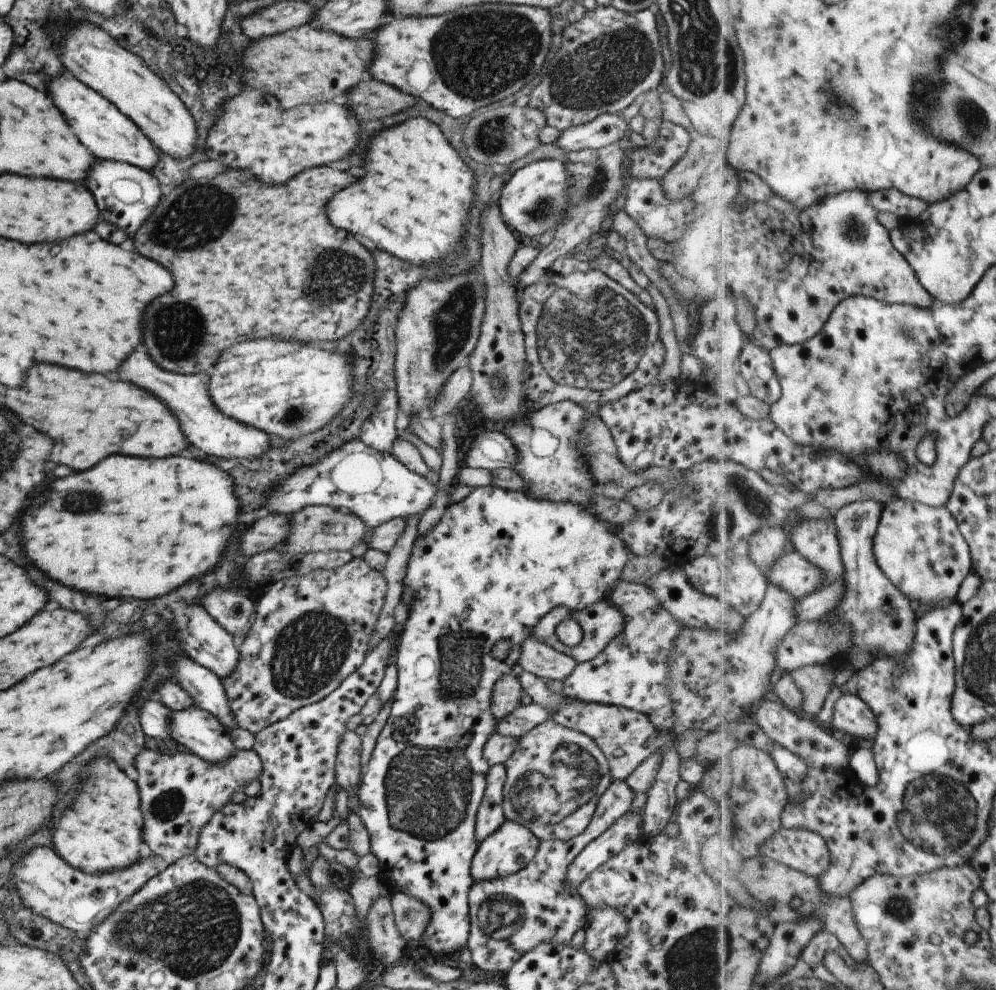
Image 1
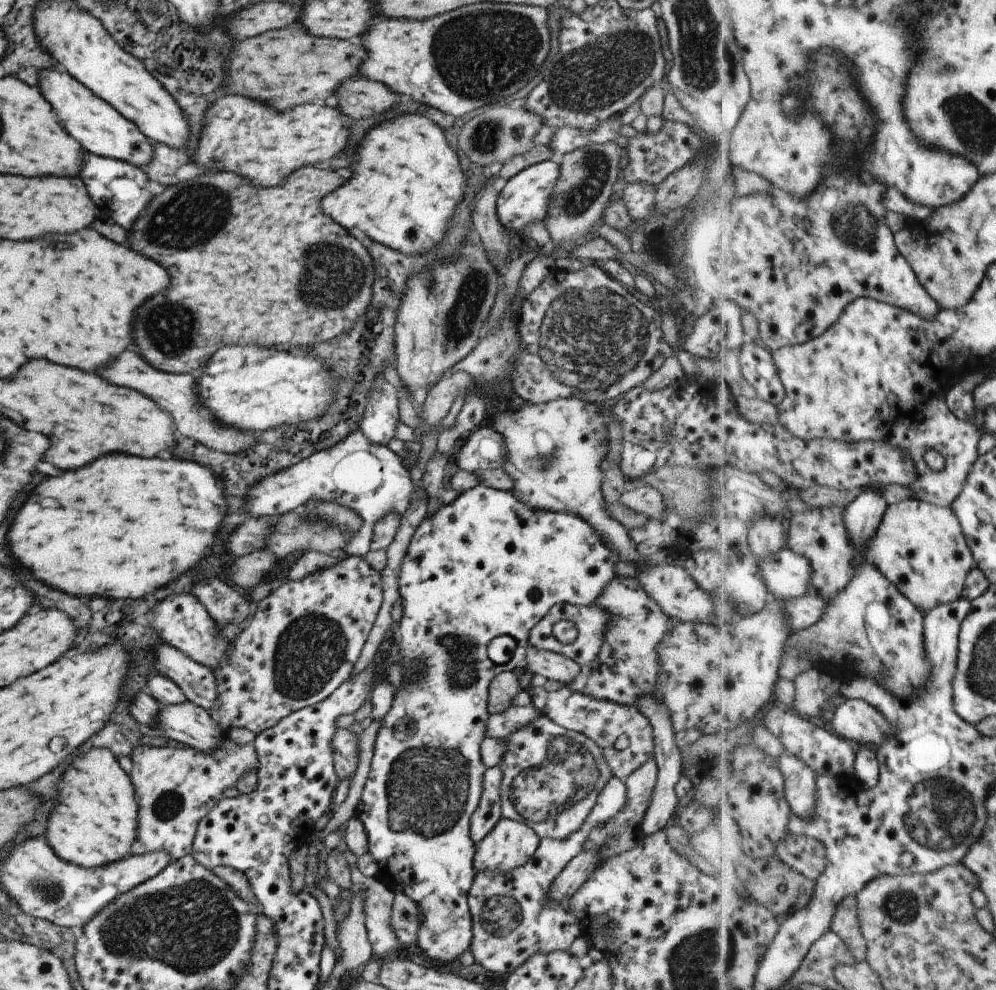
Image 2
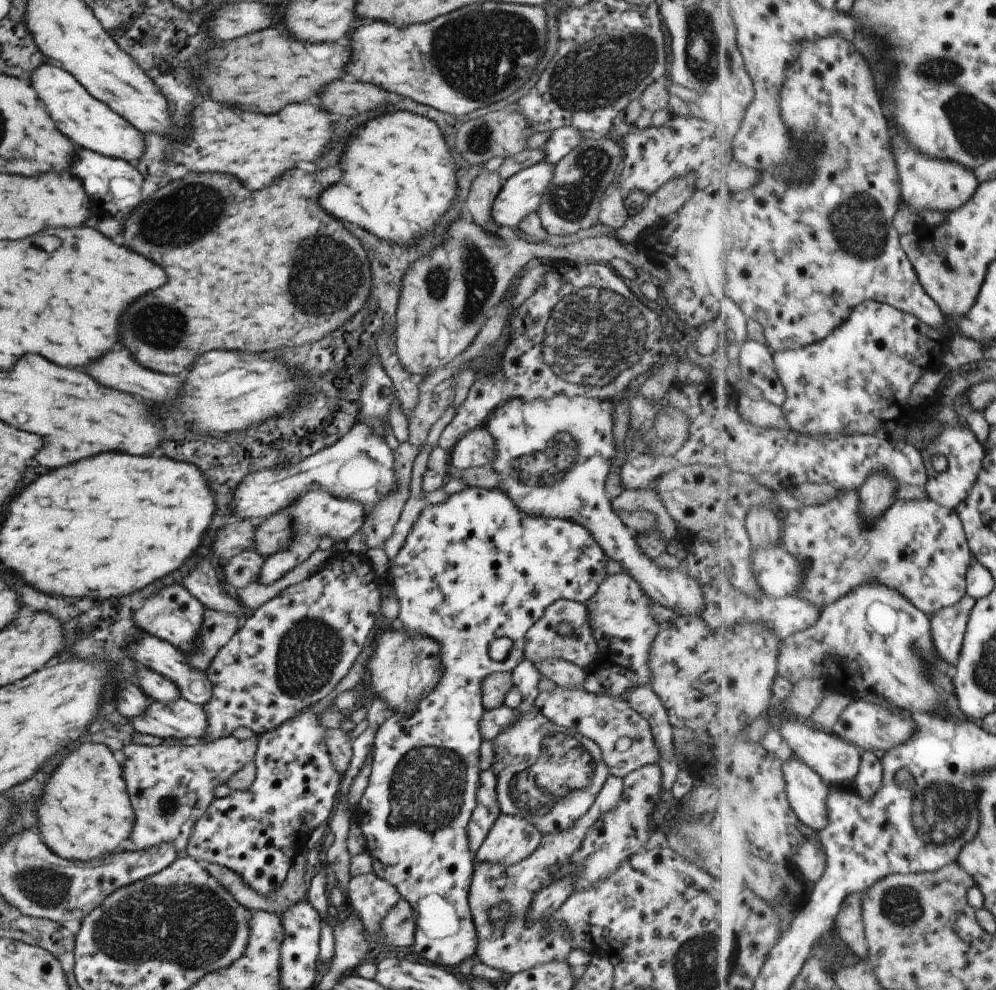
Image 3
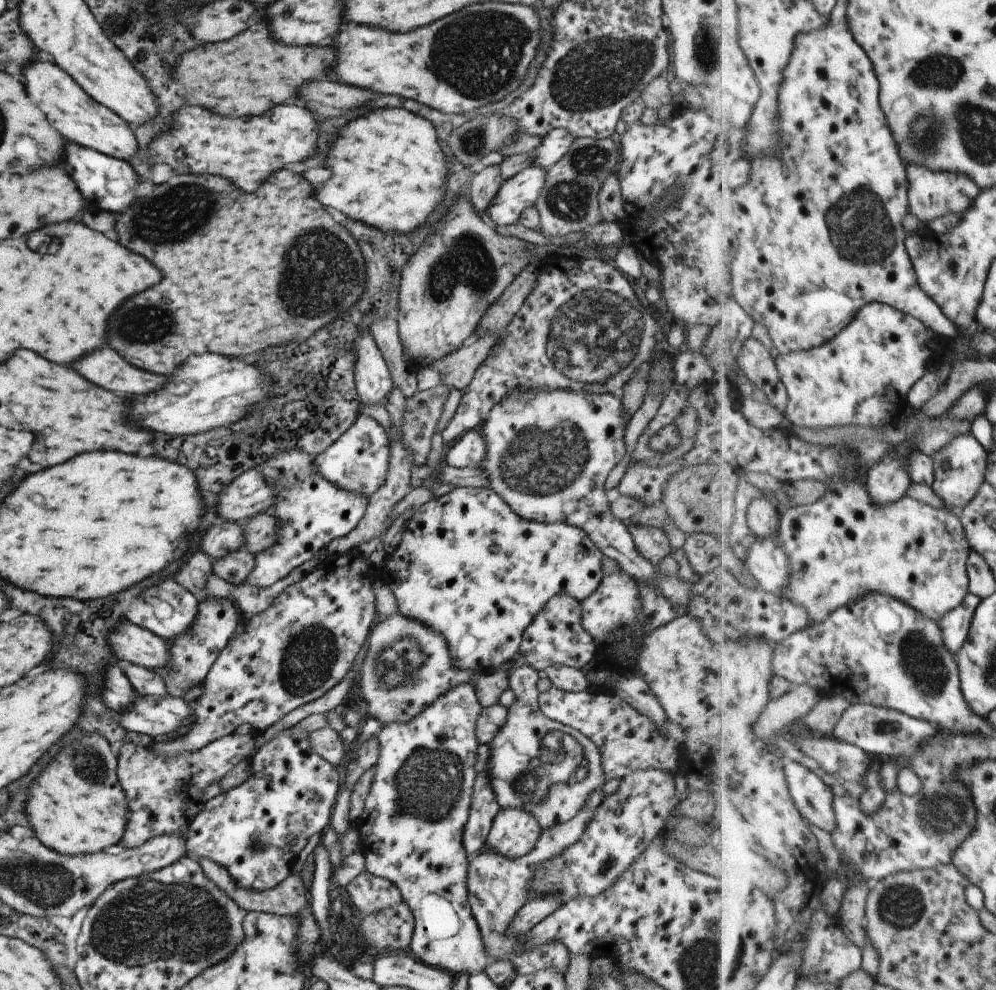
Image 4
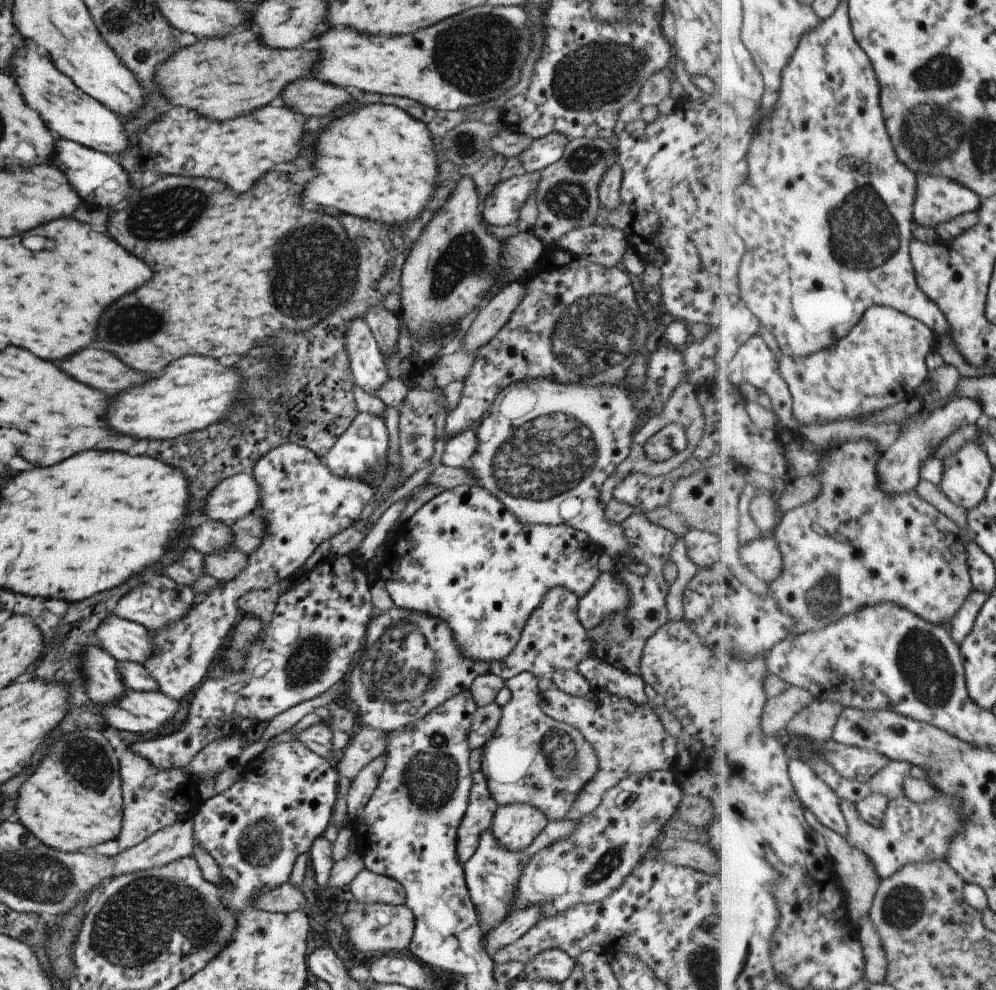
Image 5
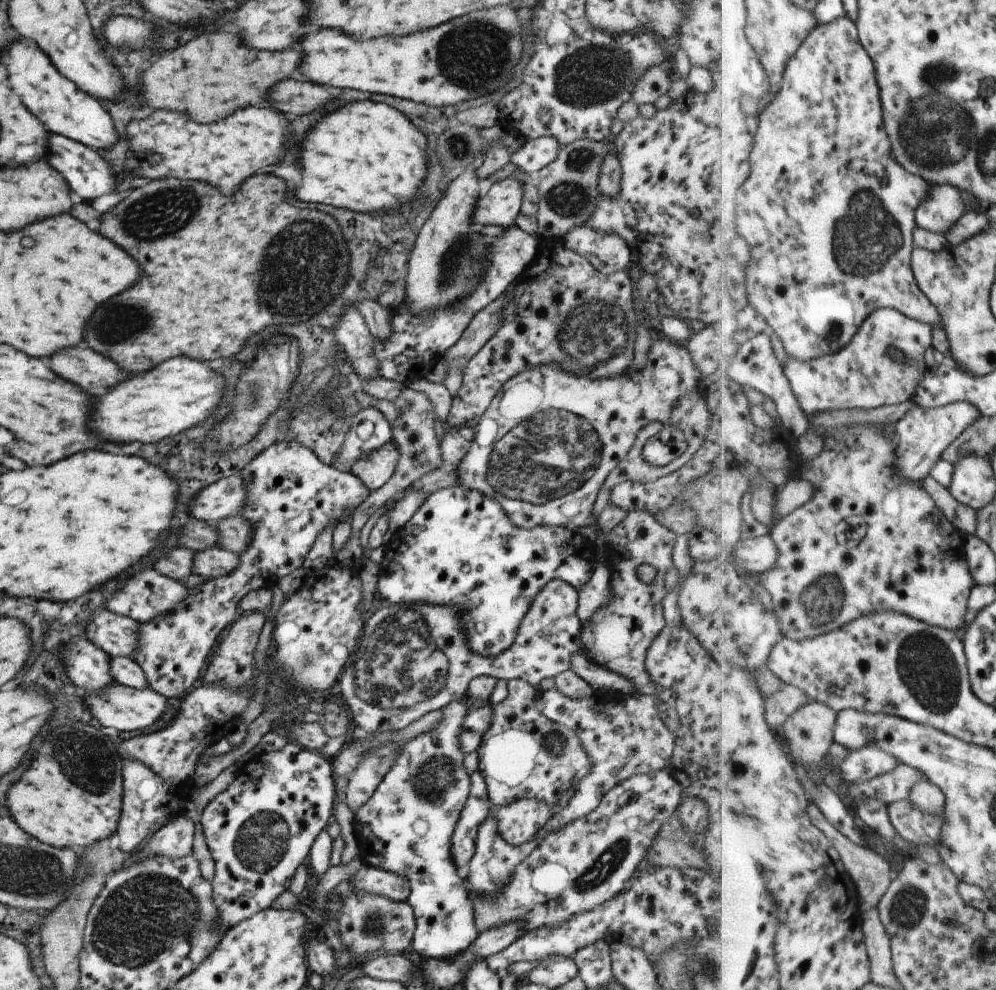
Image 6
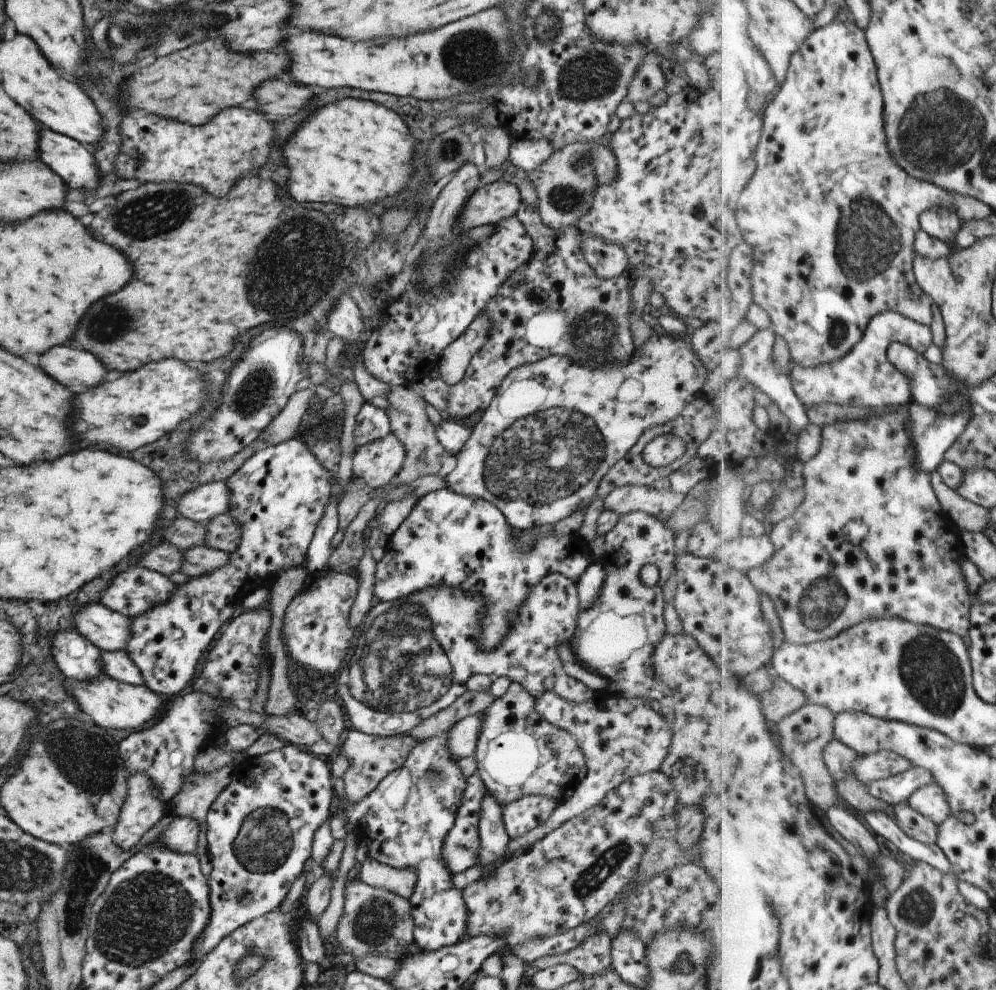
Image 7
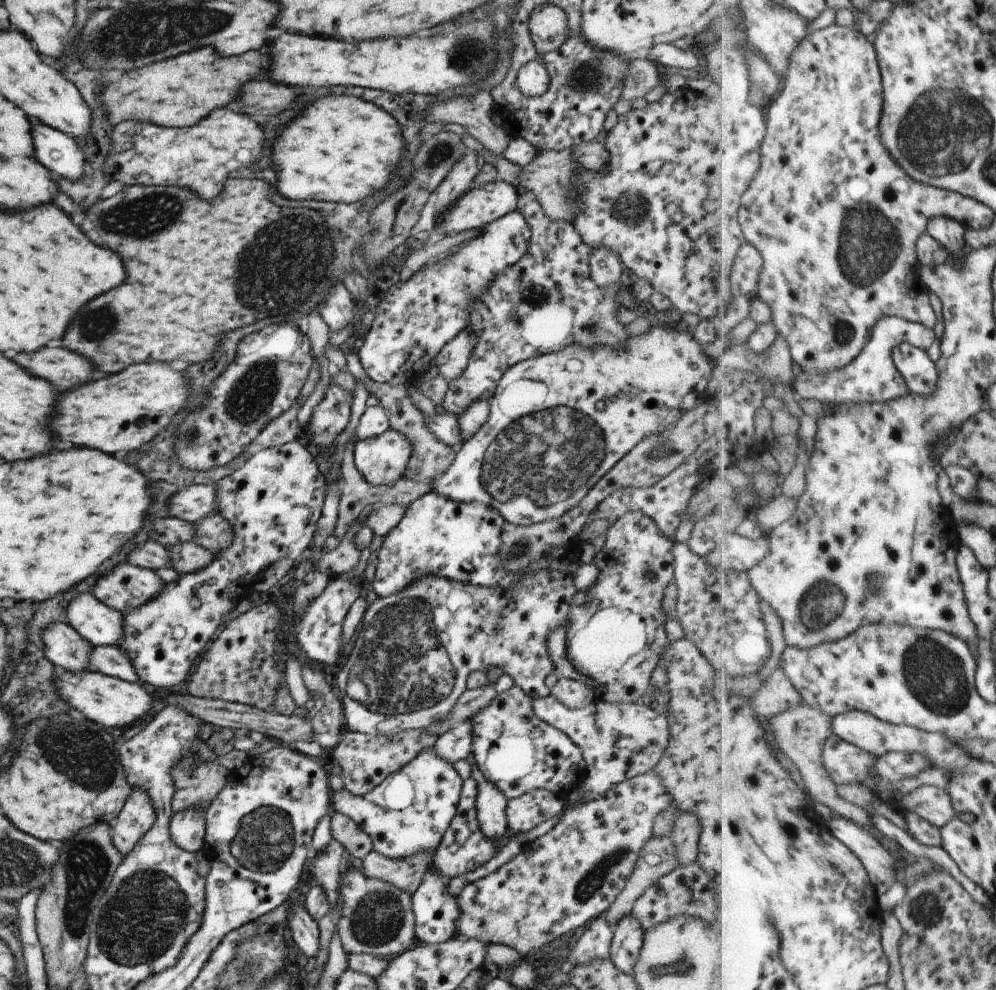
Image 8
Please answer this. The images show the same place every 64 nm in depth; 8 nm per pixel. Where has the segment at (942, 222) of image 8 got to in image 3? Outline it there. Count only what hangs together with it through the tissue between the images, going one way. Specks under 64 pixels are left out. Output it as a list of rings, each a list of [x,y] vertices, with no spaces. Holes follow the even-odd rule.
[[[890,124],[891,152],[897,160],[897,172],[901,178],[901,190],[904,200],[912,207],[914,212],[933,209],[943,213],[961,209],[977,193],[980,187],[980,179],[973,170],[967,166],[961,166],[959,162],[951,162],[948,159],[933,158],[929,154],[921,154],[909,138],[901,132],[901,126]]]

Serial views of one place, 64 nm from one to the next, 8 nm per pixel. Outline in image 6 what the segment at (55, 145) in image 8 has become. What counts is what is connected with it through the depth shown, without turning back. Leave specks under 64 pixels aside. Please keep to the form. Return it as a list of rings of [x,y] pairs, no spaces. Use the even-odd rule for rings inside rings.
[[[49,133],[48,136],[47,146],[51,148],[51,158],[49,158],[49,152],[47,152],[47,162],[51,162],[51,168],[57,170],[61,178],[64,178],[69,190],[76,192],[83,199],[83,202],[90,203],[98,196],[120,189],[119,182],[115,178],[109,163],[97,150],[58,134]]]

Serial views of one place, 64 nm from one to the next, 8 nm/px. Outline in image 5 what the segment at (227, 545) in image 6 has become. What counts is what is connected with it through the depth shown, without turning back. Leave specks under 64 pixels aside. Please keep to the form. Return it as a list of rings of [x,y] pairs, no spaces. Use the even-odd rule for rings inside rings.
[[[255,513],[247,514],[243,518],[237,518],[229,530],[233,549],[248,555],[261,544],[261,538],[265,534],[265,518],[257,517]]]

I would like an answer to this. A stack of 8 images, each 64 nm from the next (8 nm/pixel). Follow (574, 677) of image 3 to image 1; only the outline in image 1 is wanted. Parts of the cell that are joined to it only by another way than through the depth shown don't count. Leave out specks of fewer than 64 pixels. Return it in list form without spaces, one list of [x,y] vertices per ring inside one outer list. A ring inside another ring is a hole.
[[[532,632],[520,647],[520,658],[517,668],[524,672],[547,680],[565,681],[576,663],[565,654],[556,652],[552,647],[537,641]]]

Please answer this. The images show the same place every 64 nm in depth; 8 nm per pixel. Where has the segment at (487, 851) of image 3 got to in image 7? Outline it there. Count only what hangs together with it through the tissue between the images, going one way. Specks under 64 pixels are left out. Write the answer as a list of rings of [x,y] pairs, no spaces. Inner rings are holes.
[[[527,795],[502,806],[503,830],[509,838],[517,838],[542,823],[557,806],[553,799]]]

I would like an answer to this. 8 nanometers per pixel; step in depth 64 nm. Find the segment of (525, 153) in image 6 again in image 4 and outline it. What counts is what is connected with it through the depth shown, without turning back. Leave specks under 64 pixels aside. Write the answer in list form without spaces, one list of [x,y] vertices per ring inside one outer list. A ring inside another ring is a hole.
[[[557,128],[551,130],[545,137],[539,142],[539,146],[531,151],[531,165],[541,166],[541,168],[549,169],[555,162],[558,162],[563,154],[567,152],[574,137],[567,132]]]

